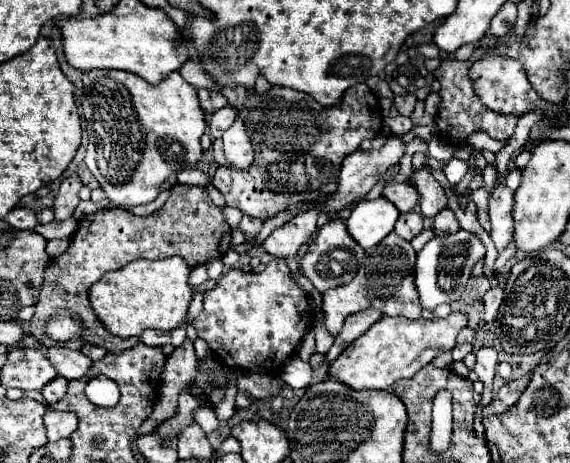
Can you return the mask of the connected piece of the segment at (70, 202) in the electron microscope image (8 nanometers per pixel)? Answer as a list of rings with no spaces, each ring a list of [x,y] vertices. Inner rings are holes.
[[[66,177],[62,179],[60,183],[60,189],[58,189],[58,197],[54,199],[54,213],[56,213],[56,219],[62,221],[66,217],[70,217],[76,209],[76,205],[80,203],[80,197],[78,197],[78,191],[82,189],[82,181],[80,177]]]

